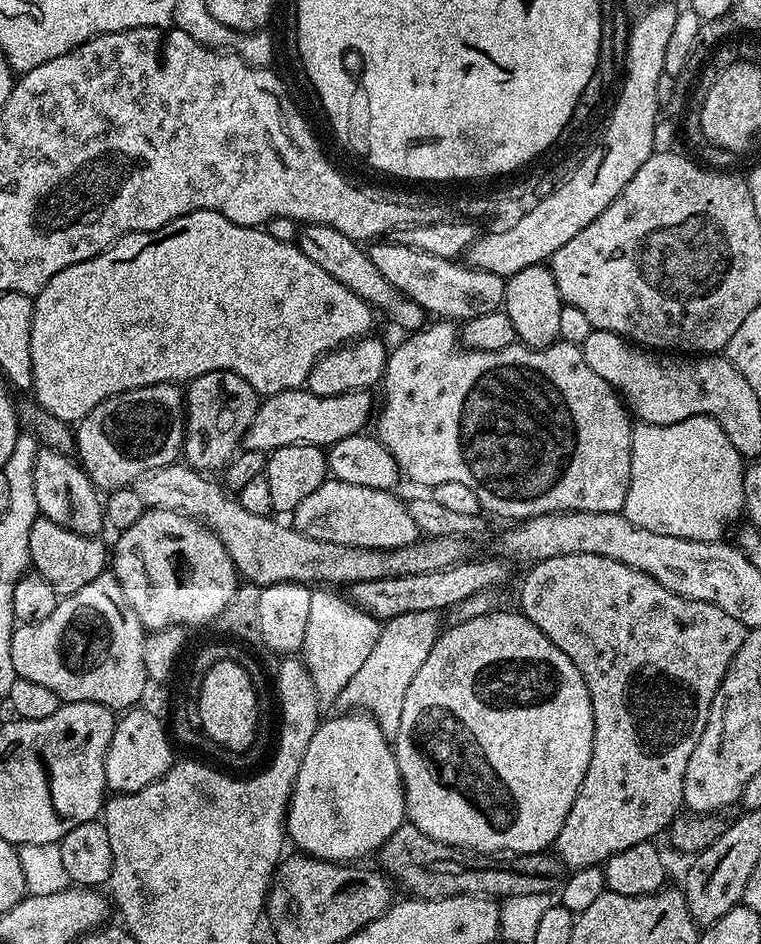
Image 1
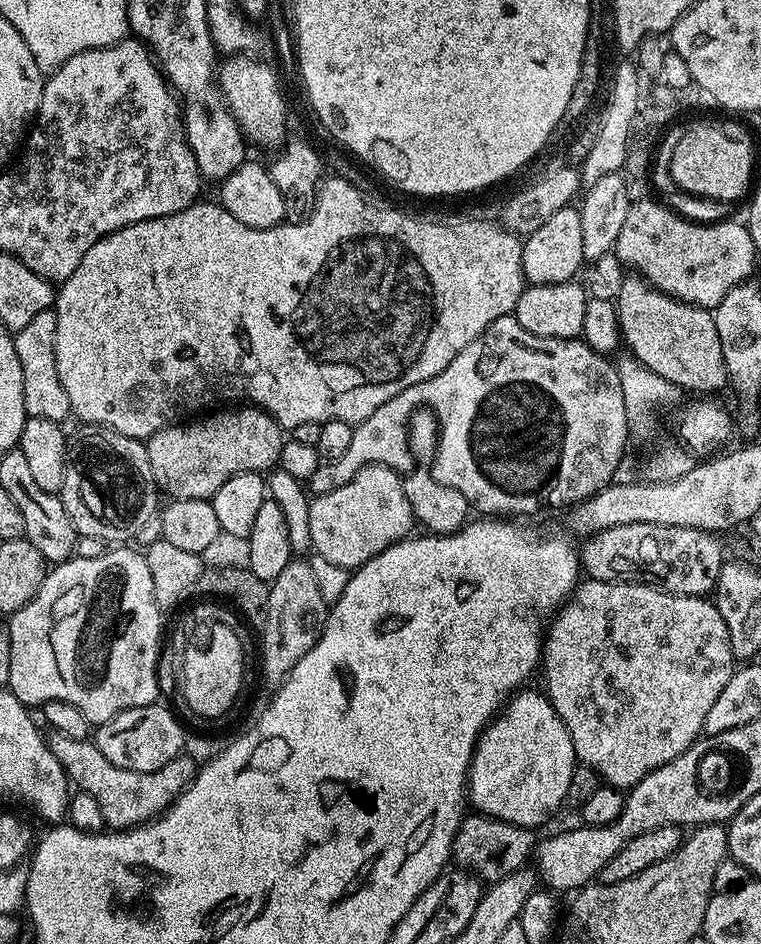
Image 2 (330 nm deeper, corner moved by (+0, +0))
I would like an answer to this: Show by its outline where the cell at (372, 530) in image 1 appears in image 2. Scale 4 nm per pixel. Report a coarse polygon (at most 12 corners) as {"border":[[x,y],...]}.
{"border":[[401,473],[310,500],[311,551],[355,570],[413,531]]}

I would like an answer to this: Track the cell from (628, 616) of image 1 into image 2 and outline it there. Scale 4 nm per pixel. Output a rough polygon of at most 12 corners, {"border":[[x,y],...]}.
{"border":[[591,578],[547,625],[577,761],[633,788],[730,682],[703,596]]}

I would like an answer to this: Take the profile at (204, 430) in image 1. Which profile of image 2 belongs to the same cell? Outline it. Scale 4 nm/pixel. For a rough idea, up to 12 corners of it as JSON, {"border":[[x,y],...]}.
{"border":[[255,406],[148,437],[157,489],[211,500],[277,467],[286,436]]}

